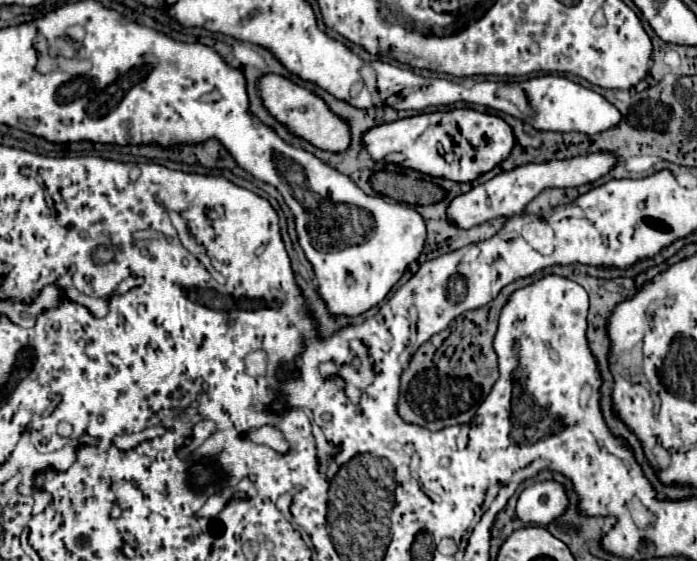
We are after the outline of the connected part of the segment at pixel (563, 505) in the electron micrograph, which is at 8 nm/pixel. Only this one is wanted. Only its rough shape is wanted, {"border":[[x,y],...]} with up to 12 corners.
{"border":[[556,480],[524,488],[516,514],[546,526],[566,514],[570,498]]}

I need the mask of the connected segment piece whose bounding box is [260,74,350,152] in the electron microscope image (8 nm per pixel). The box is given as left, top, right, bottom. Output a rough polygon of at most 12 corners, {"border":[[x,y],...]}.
{"border":[[266,74],[264,106],[320,150],[346,152],[350,126],[314,92]]}

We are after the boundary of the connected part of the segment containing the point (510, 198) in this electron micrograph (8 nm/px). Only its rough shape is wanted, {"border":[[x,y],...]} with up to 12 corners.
{"border":[[612,154],[526,164],[454,198],[448,218],[472,228],[506,218],[550,186],[580,186],[614,168]]}

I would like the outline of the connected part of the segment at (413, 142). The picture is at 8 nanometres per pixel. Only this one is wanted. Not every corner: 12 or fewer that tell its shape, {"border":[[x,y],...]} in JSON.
{"border":[[464,108],[376,126],[378,162],[472,182],[510,156],[500,116]]}

